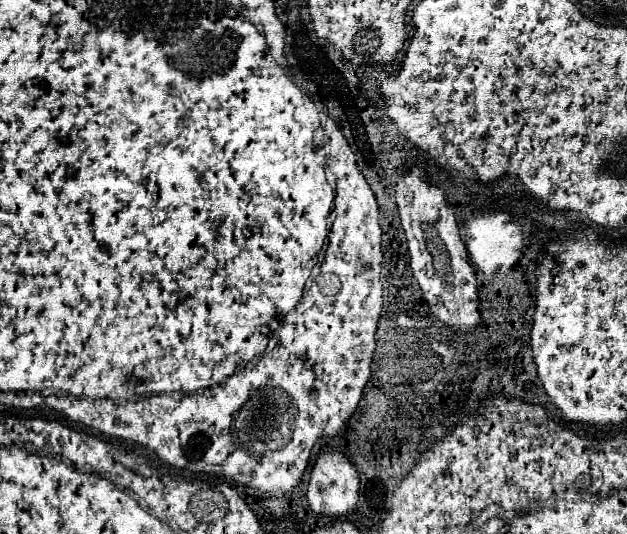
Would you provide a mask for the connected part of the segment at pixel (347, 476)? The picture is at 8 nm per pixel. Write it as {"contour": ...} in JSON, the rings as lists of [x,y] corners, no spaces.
{"contour":[[[323,450],[311,472],[307,500],[309,508],[317,514],[325,512],[325,516],[329,518],[347,518],[347,514],[355,510],[355,504],[359,500],[359,474],[355,466],[341,452]]]}

